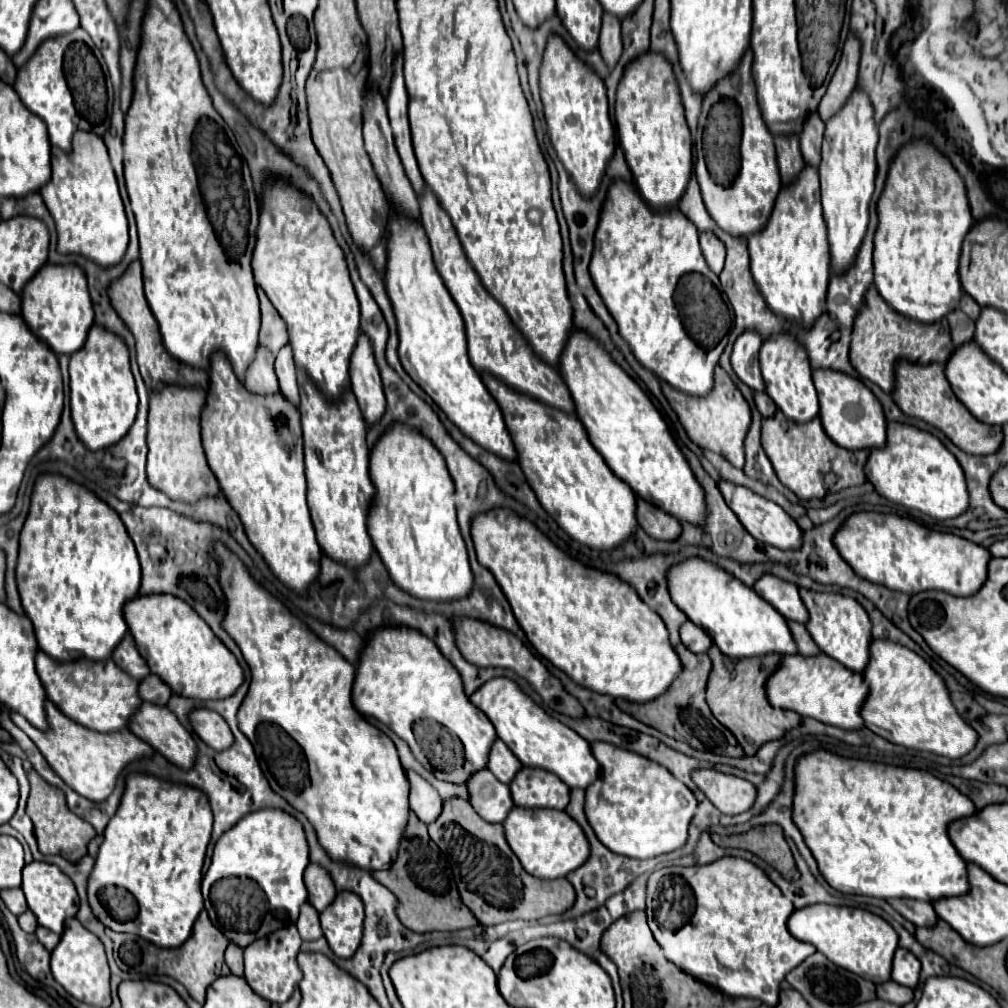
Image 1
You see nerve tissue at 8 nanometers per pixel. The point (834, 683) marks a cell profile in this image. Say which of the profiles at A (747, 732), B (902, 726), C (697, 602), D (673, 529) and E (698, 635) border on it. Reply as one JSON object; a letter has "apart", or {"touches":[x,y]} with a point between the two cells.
{"A":{"touches":[767,694]},"B":{"touches":[865,700]},"C":{"touches":[789,655]},"D":"apart","E":"apart"}

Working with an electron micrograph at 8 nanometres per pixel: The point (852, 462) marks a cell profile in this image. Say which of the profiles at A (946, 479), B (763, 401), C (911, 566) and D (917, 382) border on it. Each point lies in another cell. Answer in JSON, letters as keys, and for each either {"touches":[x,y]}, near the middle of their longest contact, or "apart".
{"A":{"touches":[865,470]},"B":{"touches":[771,416]},"C":"apart","D":"apart"}

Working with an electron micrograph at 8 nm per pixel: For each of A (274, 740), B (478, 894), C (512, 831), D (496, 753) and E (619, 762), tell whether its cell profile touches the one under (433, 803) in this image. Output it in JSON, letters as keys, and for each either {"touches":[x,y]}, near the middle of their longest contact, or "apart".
{"A":{"touches":[409,790]},"B":{"touches":[439,816]},"C":"apart","D":"apart","E":"apart"}

